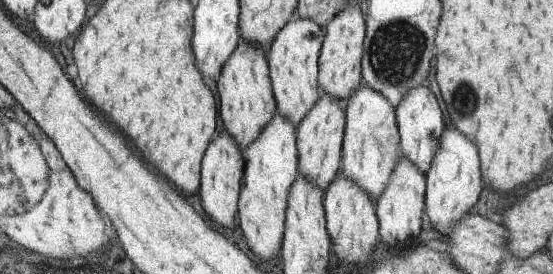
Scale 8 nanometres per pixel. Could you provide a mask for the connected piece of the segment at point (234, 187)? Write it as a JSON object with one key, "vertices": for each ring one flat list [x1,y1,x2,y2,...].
{"vertices":[[222,130,221,135,217,136,216,140,212,140,203,158,203,176,199,192,201,205,204,212,211,216,216,224,226,229,235,228,236,202,239,202,238,194,242,188,242,176,246,174,240,149,238,142,226,130]]}

